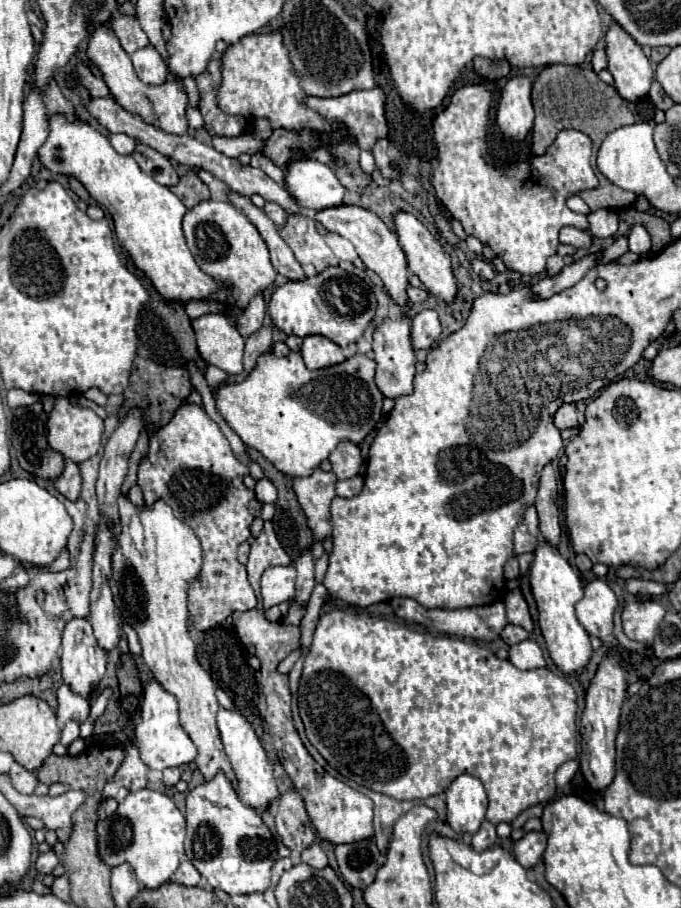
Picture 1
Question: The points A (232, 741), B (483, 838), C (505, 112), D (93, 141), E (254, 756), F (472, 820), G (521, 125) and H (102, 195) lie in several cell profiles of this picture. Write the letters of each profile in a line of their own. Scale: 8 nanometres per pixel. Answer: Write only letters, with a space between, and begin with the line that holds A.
A E
B
C G
D H
F

